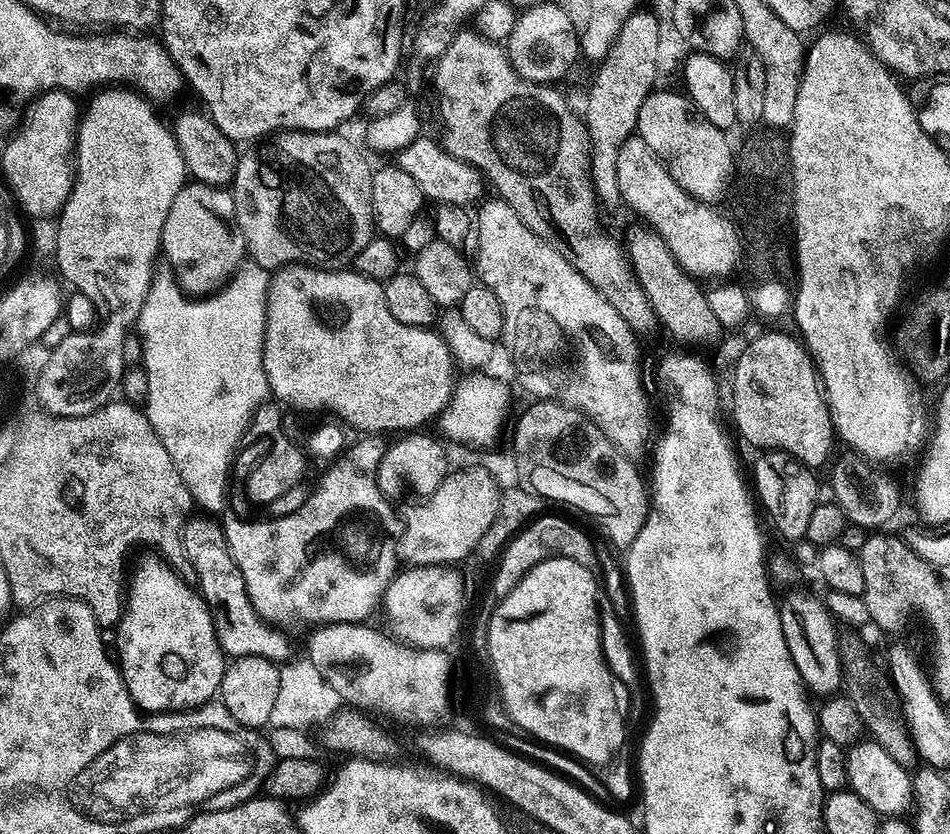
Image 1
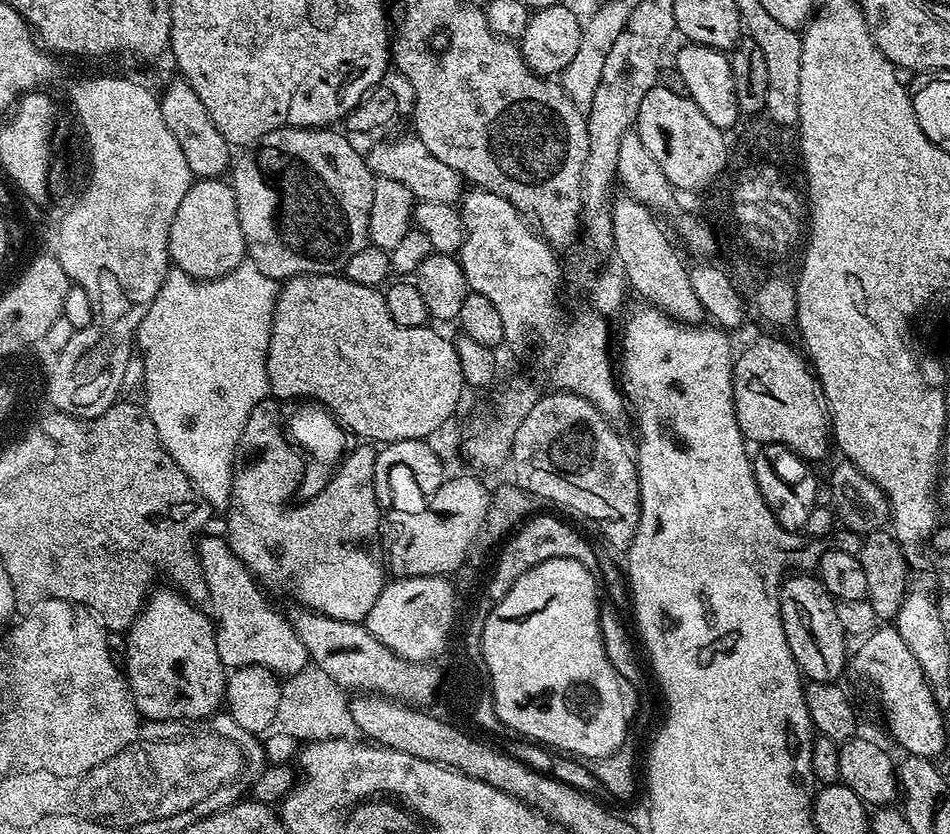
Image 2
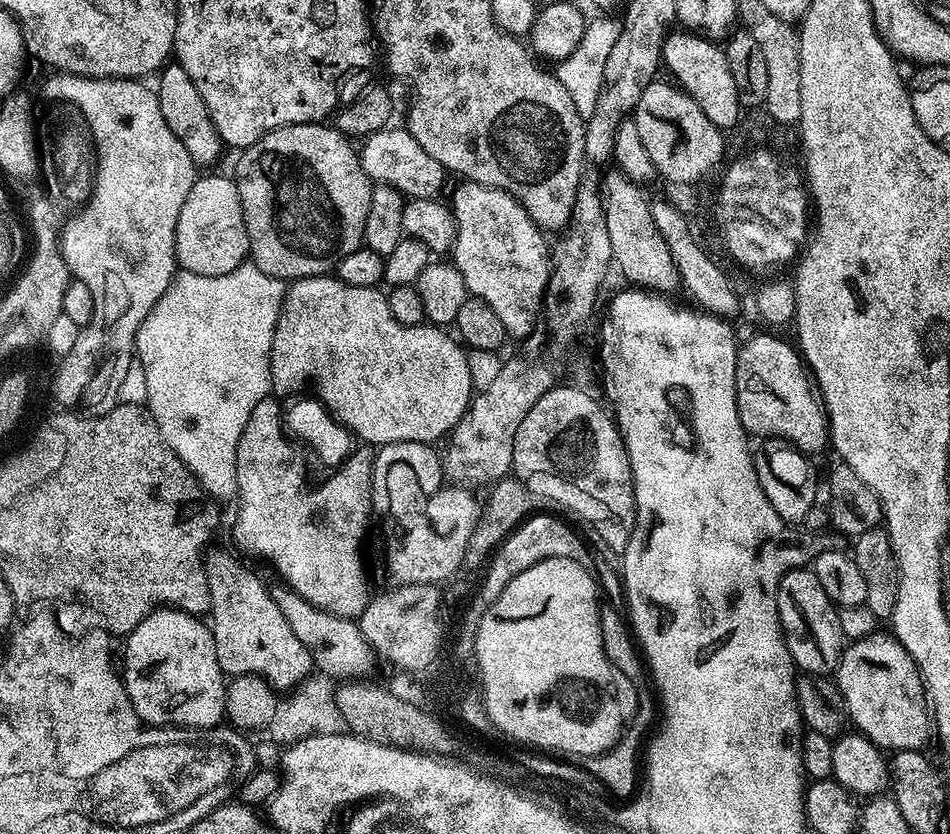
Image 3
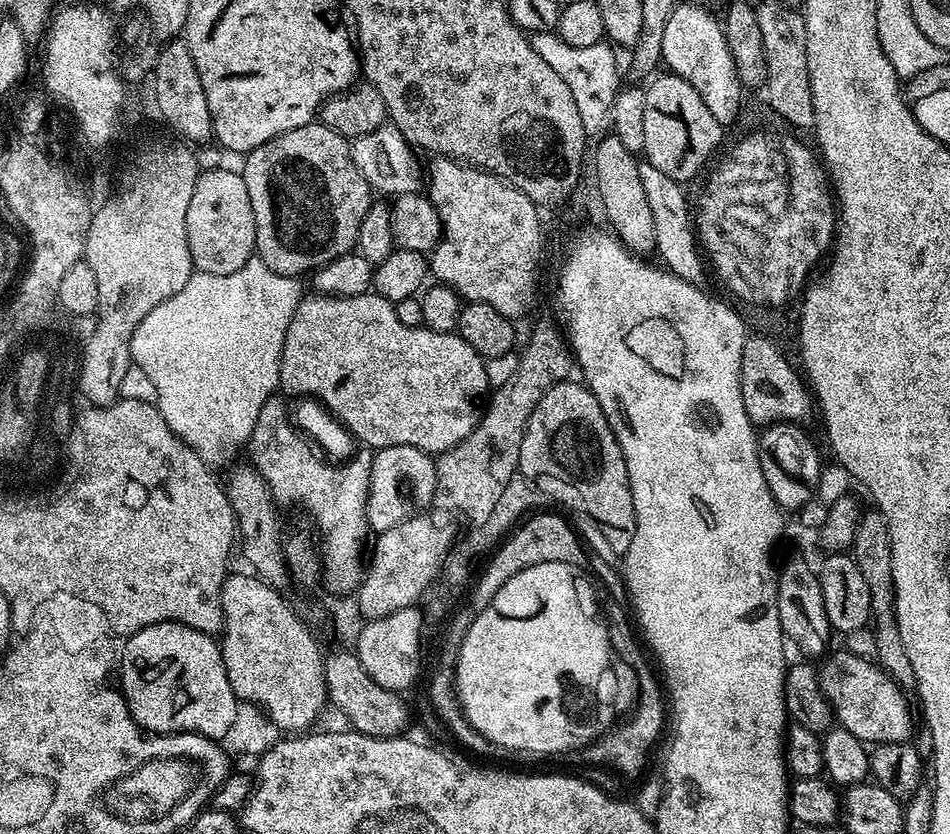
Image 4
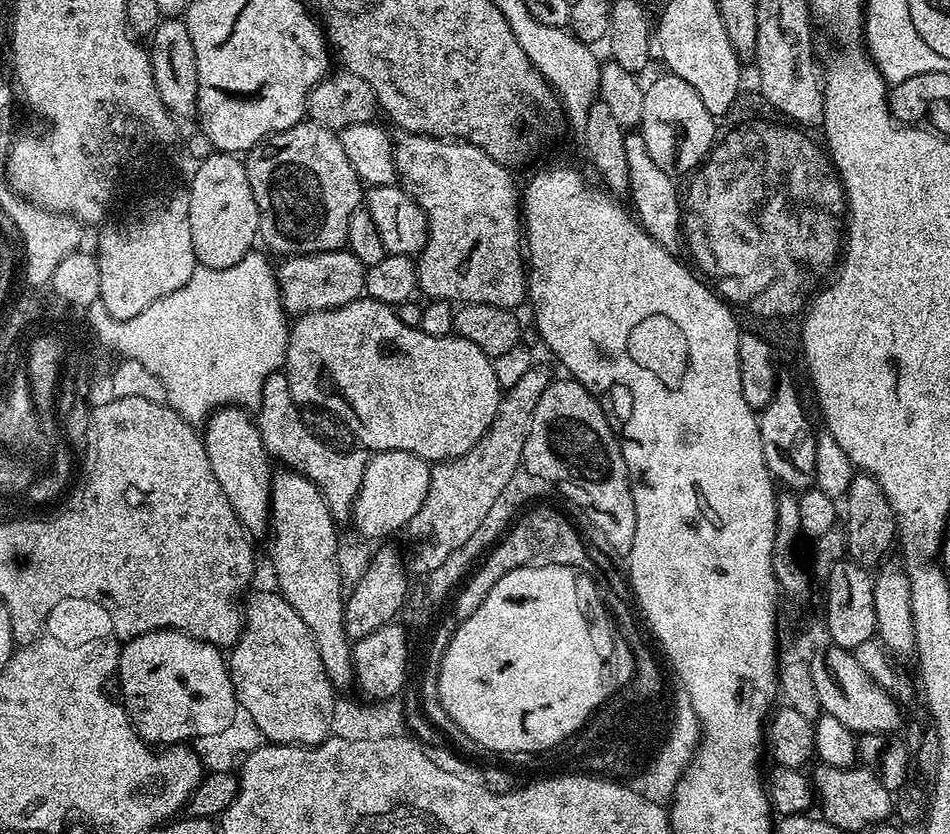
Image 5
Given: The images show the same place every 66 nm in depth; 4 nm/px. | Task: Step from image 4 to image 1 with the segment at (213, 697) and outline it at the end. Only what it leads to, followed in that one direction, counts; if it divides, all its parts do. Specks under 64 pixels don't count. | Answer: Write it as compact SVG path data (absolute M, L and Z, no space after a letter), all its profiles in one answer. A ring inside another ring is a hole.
M148 556L145 560L138 561L132 576L130 572L124 615L114 632L116 648L120 651L118 667L133 705L148 714L186 712L209 703L220 690L226 657L216 637L208 603L199 591L189 584L166 561L159 560L156 556Z

